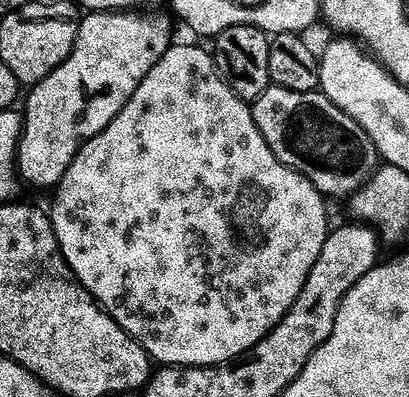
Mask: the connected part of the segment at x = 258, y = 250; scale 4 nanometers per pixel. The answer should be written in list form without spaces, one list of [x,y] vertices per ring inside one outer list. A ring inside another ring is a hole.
[[[174,43],[163,58],[147,74],[147,78],[135,90],[132,100],[102,132],[77,151],[67,174],[55,189],[57,201],[53,204],[51,219],[55,238],[61,247],[69,269],[77,275],[89,295],[102,309],[122,308],[125,312],[138,312],[145,316],[141,328],[154,332],[161,340],[147,344],[147,351],[158,365],[178,364],[178,369],[215,368],[219,364],[232,364],[255,347],[265,335],[291,310],[299,298],[315,262],[319,262],[325,239],[329,237],[331,223],[325,209],[326,197],[302,172],[288,168],[265,143],[259,126],[255,126],[253,109],[240,100],[217,74],[217,63],[208,51],[193,44]]]

